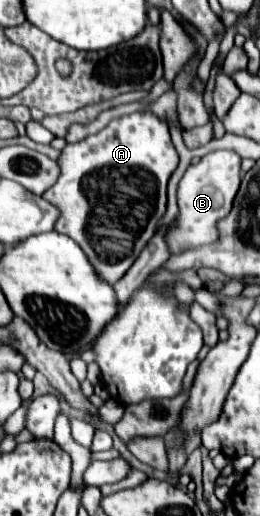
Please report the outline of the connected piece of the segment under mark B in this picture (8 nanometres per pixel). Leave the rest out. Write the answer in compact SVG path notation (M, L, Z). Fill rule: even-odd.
M212 151L200 159L200 163L190 165L184 173L184 177L178 183L178 215L172 221L172 227L166 231L166 243L170 245L170 255L176 255L180 251L202 247L208 243L214 243L214 239L220 235L216 229L216 223L228 215L232 209L234 197L238 193L242 175L240 175L240 157L234 151Z

